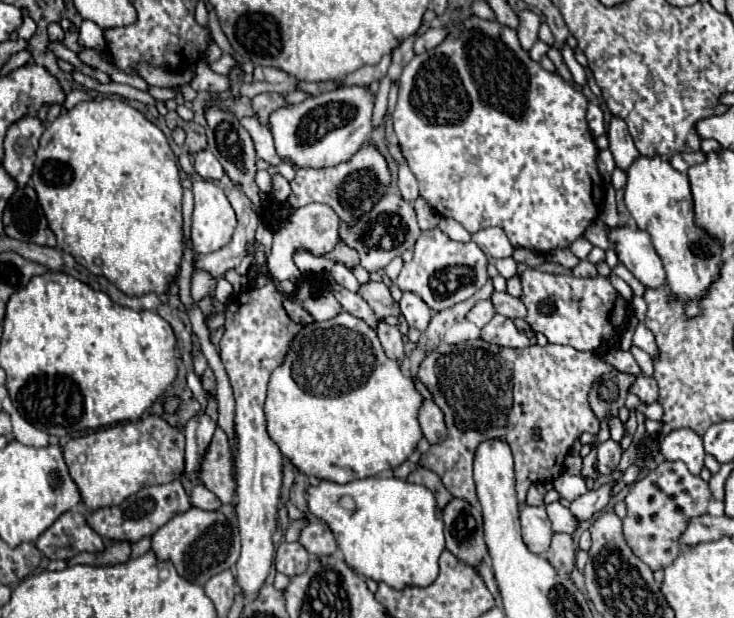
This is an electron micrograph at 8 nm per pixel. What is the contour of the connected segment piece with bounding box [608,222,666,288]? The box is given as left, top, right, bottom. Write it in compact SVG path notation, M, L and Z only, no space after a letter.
M622 222L614 228L608 228L608 240L614 242L614 252L618 260L644 284L644 286L662 286L666 280L662 262L654 252L650 234L638 226Z

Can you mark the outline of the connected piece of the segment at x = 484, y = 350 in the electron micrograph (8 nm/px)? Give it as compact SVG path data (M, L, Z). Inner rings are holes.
M480 338L476 344L470 344L470 342L444 344L442 342L432 354L428 354L420 362L418 378L424 382L424 386L434 396L434 402L440 406L446 420L448 434L442 442L430 446L430 450L422 454L418 464L436 472L442 484L448 488L448 492L454 498L462 498L470 504L476 504L478 498L476 498L476 488L472 480L476 448L486 440L502 440L512 450L518 504L526 506L526 492L534 482L550 482L550 480L556 480L564 472L564 460L570 448L574 446L576 438L580 438L582 432L598 434L600 420L588 402L588 394L594 382L598 382L598 378L602 378L604 374L612 370L614 366L604 362L600 356L582 354L570 346L548 344L546 348L540 348L536 344L524 350L514 350L514 348L498 348ZM532 428L538 428L540 440L532 440L530 436Z

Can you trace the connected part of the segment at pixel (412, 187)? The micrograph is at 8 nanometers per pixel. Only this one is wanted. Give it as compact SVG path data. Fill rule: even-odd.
M406 162L398 164L398 188L406 202L414 202L418 198L418 182Z

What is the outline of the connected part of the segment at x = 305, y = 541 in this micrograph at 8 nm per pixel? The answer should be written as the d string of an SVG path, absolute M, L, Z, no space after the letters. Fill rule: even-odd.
M322 520L310 522L308 526L304 526L298 542L314 556L330 556L338 550L338 544L336 544L332 530Z

